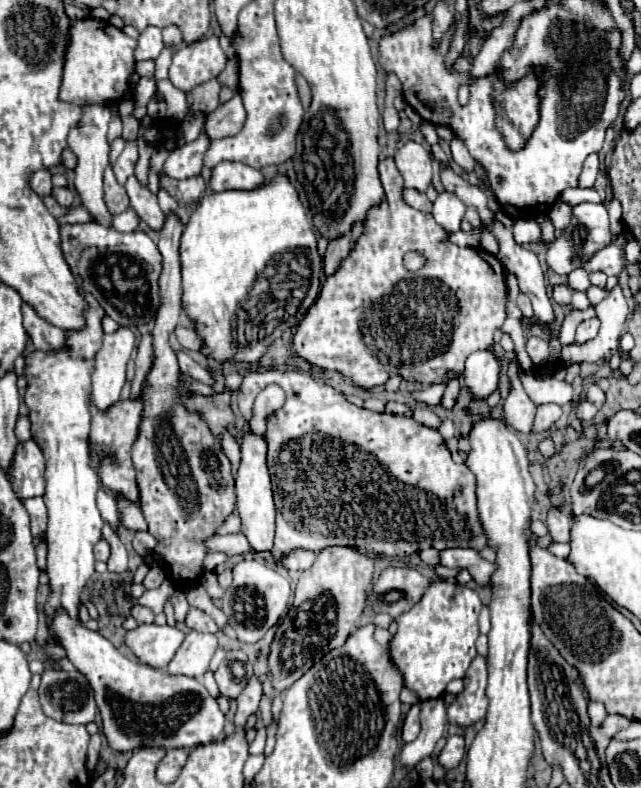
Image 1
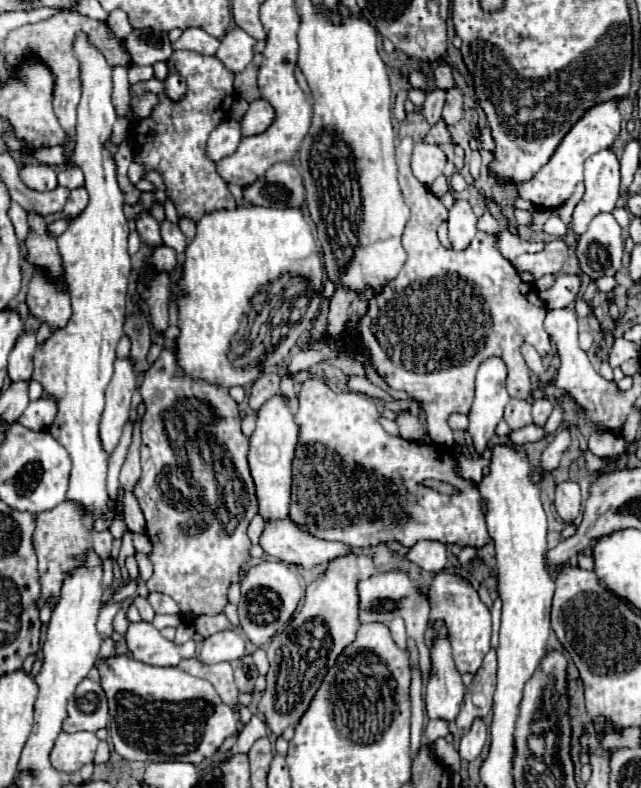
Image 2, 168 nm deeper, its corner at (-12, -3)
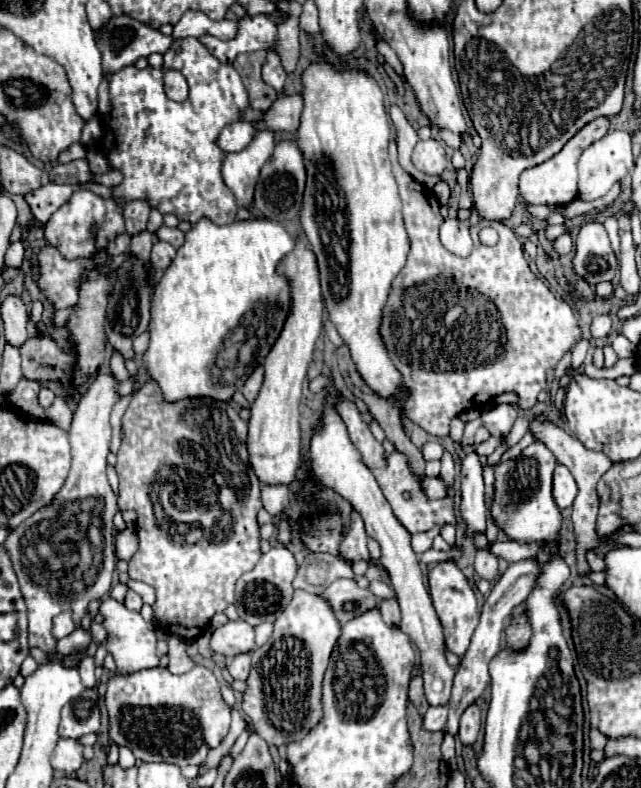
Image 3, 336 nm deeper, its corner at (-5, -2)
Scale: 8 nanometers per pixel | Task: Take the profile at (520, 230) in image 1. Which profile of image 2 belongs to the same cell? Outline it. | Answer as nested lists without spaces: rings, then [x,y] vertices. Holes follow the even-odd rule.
[[[600,213],[592,219],[586,233],[578,237],[576,257],[580,271],[592,279],[616,275],[622,265],[624,239],[612,213]]]

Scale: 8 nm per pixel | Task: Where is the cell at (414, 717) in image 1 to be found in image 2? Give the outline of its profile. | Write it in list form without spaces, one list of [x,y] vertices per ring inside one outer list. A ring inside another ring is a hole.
[[[430,719],[428,727],[426,727],[426,739],[434,741],[434,739],[444,737],[444,735],[448,735],[448,721],[444,721],[444,719]]]

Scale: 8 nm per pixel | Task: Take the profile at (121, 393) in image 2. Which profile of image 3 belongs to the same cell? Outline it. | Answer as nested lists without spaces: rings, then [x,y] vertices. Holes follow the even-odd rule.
[[[97,374],[93,384],[89,386],[89,390],[81,396],[79,406],[73,414],[73,424],[71,424],[71,430],[69,430],[73,462],[71,462],[71,472],[69,472],[65,484],[63,484],[63,488],[57,492],[55,500],[49,506],[45,506],[43,510],[39,510],[37,514],[33,514],[25,522],[21,522],[5,542],[5,548],[11,554],[13,568],[15,568],[15,574],[19,578],[21,592],[23,592],[23,598],[25,598],[25,604],[27,604],[27,610],[29,610],[29,646],[37,646],[43,652],[59,650],[61,654],[71,654],[77,648],[87,648],[89,642],[91,642],[89,632],[79,628],[71,636],[57,642],[51,636],[51,620],[57,612],[71,610],[73,618],[77,622],[81,622],[81,616],[87,612],[89,602],[95,600],[95,598],[101,598],[103,594],[107,594],[111,590],[111,576],[115,572],[115,562],[117,562],[115,538],[111,534],[113,516],[117,512],[117,498],[115,498],[115,494],[109,486],[105,470],[107,470],[107,456],[111,452],[109,450],[109,446],[111,446],[111,422],[109,422],[109,418],[111,418],[113,406],[121,398],[117,388],[119,388],[119,382],[115,380],[113,374]],[[61,506],[63,506],[63,510],[59,510]],[[55,510],[59,510],[59,512],[57,512],[55,518],[51,518],[51,514],[55,514]],[[43,518],[51,518],[51,520],[43,520]],[[89,520],[95,520],[95,534],[97,536],[95,536],[93,542],[87,538],[87,530],[89,530],[89,524],[91,524]],[[35,522],[39,522],[39,524],[35,524]],[[27,526],[31,526],[31,528],[27,530]],[[21,540],[23,540],[23,546],[21,546]],[[19,546],[21,546],[21,550],[19,550]],[[83,568],[95,568],[95,570],[83,570]]]

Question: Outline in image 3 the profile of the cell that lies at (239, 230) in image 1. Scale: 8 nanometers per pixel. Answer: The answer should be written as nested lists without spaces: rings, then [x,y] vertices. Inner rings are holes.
[[[201,218],[197,224],[193,224],[193,228],[185,234],[185,244],[177,250],[177,256],[173,258],[171,266],[161,276],[159,284],[155,286],[153,298],[151,298],[151,324],[149,324],[151,342],[149,342],[149,348],[147,348],[145,356],[143,356],[143,362],[145,362],[147,370],[149,370],[149,376],[159,382],[167,402],[177,402],[177,400],[195,398],[195,396],[209,396],[209,398],[215,398],[215,400],[229,400],[235,390],[243,388],[245,380],[253,374],[255,366],[259,366],[265,360],[265,356],[269,354],[271,346],[279,338],[279,334],[283,330],[283,324],[285,324],[285,320],[287,320],[287,316],[291,312],[291,282],[289,282],[287,276],[281,276],[277,272],[279,262],[287,254],[291,254],[291,250],[295,250],[295,238],[287,234],[283,224],[273,222],[273,220],[251,218],[251,220],[235,220],[231,224],[217,226],[211,220]]]

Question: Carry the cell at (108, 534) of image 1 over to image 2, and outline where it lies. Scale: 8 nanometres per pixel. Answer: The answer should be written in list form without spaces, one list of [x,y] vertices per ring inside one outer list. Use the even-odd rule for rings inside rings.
[[[118,602],[115,603],[114,605],[109,605],[107,607],[104,607],[100,610],[97,620],[97,630],[100,633],[103,640],[112,635],[113,619],[116,613],[123,607],[125,607],[125,603]]]

